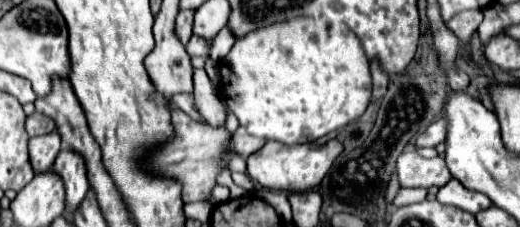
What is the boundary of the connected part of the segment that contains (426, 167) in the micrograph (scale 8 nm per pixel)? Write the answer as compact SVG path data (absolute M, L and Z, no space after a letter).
M407 145L407 151L397 159L397 181L401 187L443 187L451 181L445 159L423 159L413 145Z

